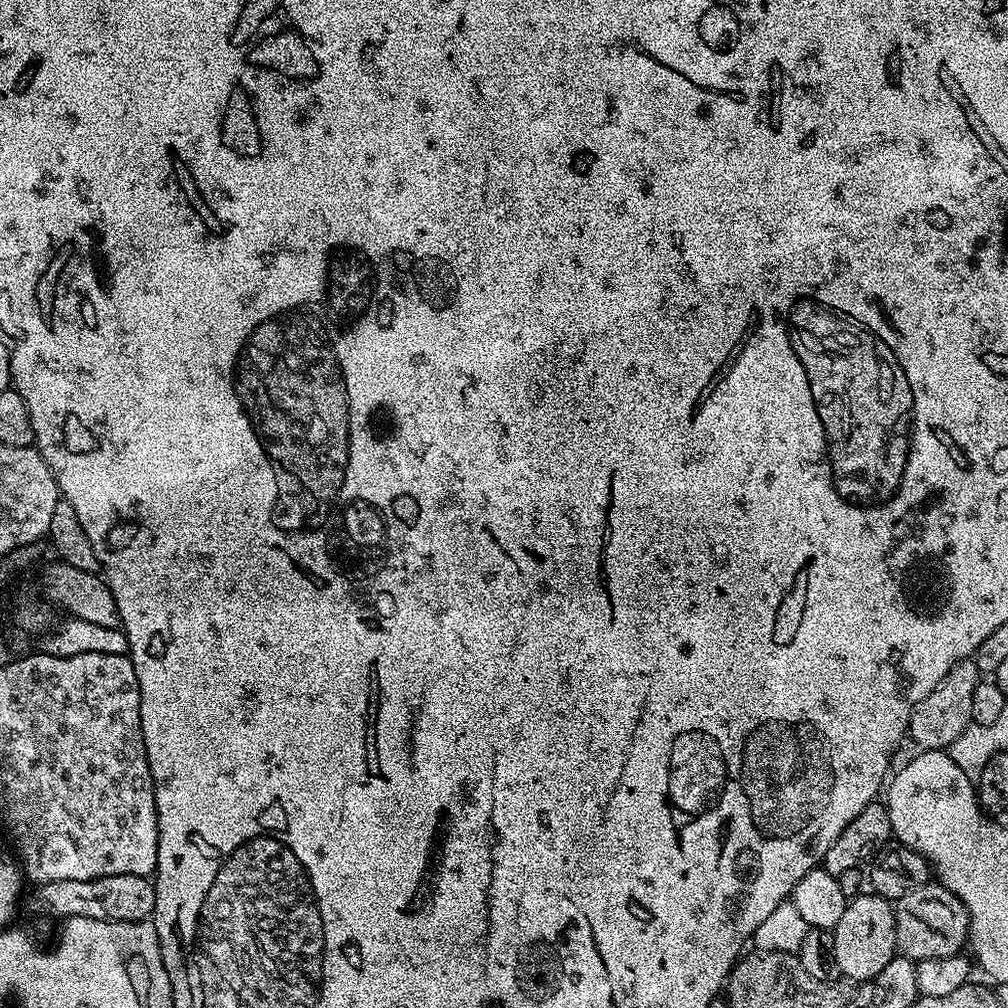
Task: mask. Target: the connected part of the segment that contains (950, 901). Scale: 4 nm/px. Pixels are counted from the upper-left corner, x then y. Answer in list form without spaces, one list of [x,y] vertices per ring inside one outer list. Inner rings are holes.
[[[938,882],[929,883],[923,888],[915,888],[910,894],[895,901],[896,946],[899,955],[909,960],[926,958],[946,958],[955,956],[965,947],[968,940],[968,911],[966,906],[950,890]]]

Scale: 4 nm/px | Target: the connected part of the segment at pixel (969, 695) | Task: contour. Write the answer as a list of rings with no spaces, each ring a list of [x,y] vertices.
[[[975,659],[963,660],[954,665],[950,674],[946,674],[946,678],[942,678],[942,682],[938,682],[938,686],[934,686],[934,690],[930,690],[930,694],[926,694],[922,702],[918,702],[918,706],[914,706],[908,723],[908,736],[917,744],[917,749],[942,752],[951,749],[952,744],[958,742],[958,738],[972,723],[974,690],[981,681],[982,674]]]

